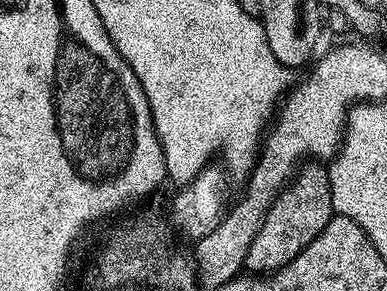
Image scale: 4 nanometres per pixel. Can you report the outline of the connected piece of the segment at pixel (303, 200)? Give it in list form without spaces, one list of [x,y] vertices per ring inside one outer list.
[[[307,162],[291,176],[289,183],[276,195],[267,207],[261,226],[249,246],[243,259],[244,269],[251,274],[270,274],[278,268],[284,268],[325,226],[335,215],[333,198],[329,186],[329,174],[324,165],[319,162]]]

